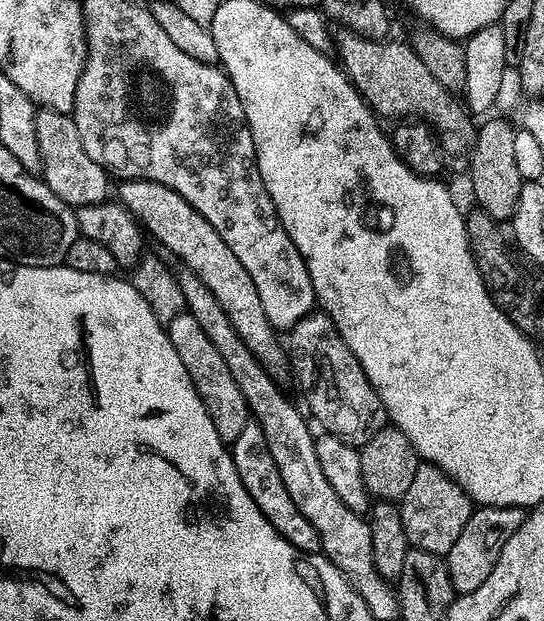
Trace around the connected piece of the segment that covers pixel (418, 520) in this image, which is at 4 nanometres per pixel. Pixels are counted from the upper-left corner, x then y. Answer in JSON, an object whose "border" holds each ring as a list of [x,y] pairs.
{"border":[[[421,466],[415,471],[413,482],[397,507],[408,545],[414,551],[428,552],[440,558],[446,557],[473,511],[467,496],[434,466]]]}

